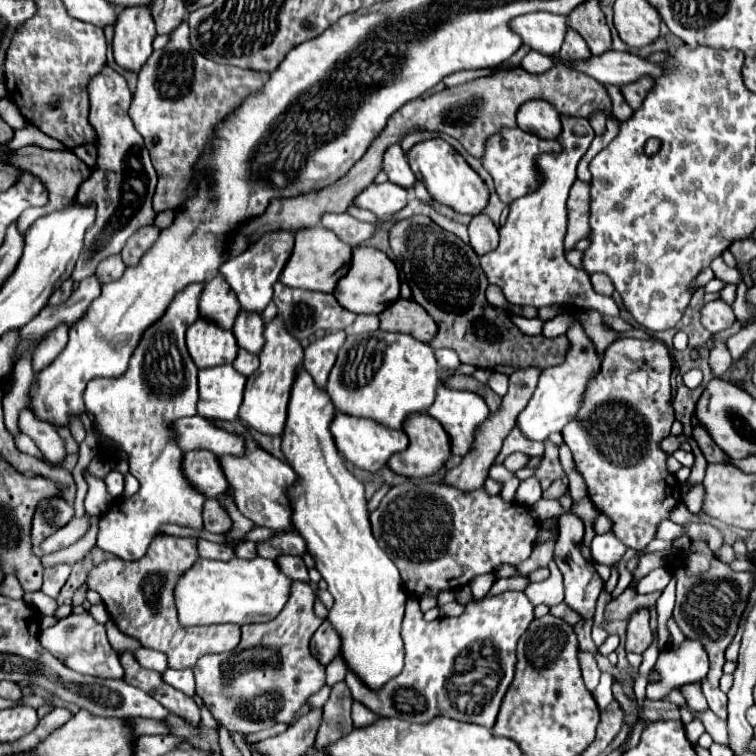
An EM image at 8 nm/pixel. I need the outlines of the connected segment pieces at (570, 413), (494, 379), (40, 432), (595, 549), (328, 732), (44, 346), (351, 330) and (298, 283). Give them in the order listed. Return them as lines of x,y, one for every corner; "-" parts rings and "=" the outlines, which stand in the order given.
581,325
569,327
567,339
571,341
571,349
563,359
563,365
553,365
541,371
533,397
517,417
517,425
527,439
545,441
551,435
561,433
561,429
571,419
575,419
575,413
579,413
579,405
583,405
583,397
587,393
587,381
591,381
591,377
595,377
595,373
599,373
601,369
601,355
597,353
593,341
585,335
=
494,371
488,381
488,385
495,393
503,397
508,391
509,377
=
23,407
19,413
19,429
37,443
49,463
59,463
65,459
63,441
55,433
55,427
47,425
47,421
39,421
27,407
=
611,531
603,533
603,535
595,535
591,541
593,559
601,565
613,565
613,563
621,561
625,551
627,551
627,547
=
345,681
335,683
329,701
323,707
323,725
319,729
315,749
321,751
327,743
345,737
353,729
351,703
353,703
353,697
=
59,325
51,329
47,337
43,337
43,341
37,345
33,353
33,373
45,369
63,351
63,345
67,345
67,333
69,333
69,325
=
357,315
355,323
345,329
347,335
359,335
359,333
369,333
379,329
379,317
377,315
=
321,225
299,229
295,235
293,253
291,253
287,265
283,267
279,281
287,287
333,293
339,279
347,275
349,263
351,263
351,247
347,243
343,243
333,231
329,231

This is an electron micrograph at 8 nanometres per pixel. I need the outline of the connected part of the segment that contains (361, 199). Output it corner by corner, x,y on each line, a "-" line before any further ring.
385,181
381,185
371,183
363,193
355,197
355,203
363,209
373,211
377,217
385,217
385,215
393,215
401,211
409,201
407,197
409,197
407,189
391,181

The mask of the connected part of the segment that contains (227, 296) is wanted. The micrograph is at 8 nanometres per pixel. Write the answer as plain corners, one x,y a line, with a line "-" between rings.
221,275
207,281
199,299
199,313
203,319
215,321
223,329
231,329
239,309
241,305
235,293
231,293
231,287

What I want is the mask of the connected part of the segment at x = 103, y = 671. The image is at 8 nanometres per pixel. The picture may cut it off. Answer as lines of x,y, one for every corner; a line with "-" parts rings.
89,611
71,613
69,617
63,617
55,625
43,629
39,633
39,645
43,645
43,649
47,649
53,657
63,661
67,667
75,669
77,673
85,673
85,675
93,675
93,677
113,677
113,679
123,677
123,667
119,663
119,655
109,645
105,627
101,623
97,623

